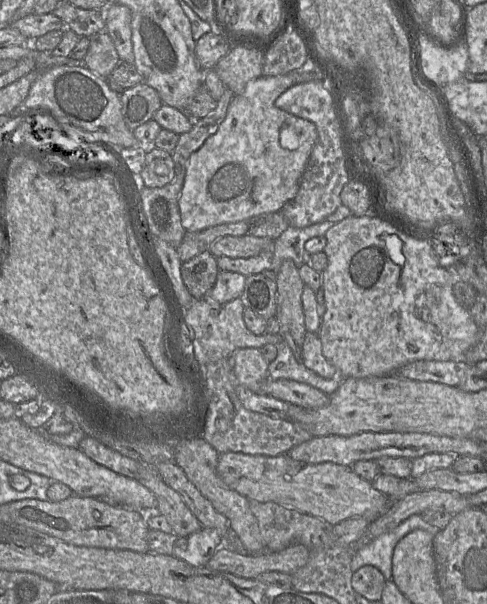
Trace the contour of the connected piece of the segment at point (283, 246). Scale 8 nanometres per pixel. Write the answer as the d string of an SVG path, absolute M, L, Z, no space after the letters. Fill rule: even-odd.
M323 221L305 228L288 227L274 242L274 254L271 270L278 273L284 260L292 260L300 269L307 265L310 255L306 252L305 243L315 237L325 236L335 223Z

